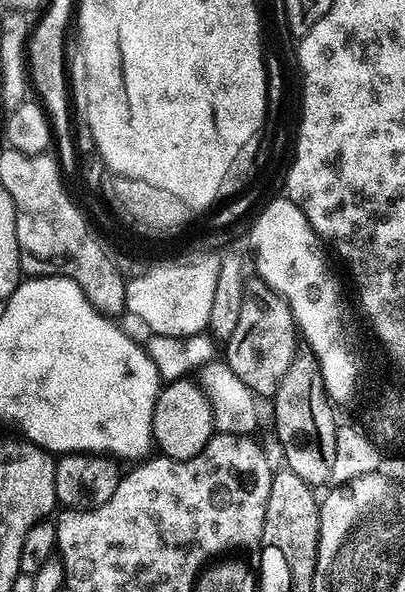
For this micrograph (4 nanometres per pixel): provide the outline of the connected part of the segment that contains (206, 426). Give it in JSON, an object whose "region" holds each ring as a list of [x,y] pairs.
{"region":[[[184,378],[166,383],[160,389],[154,406],[152,439],[158,451],[171,460],[185,461],[196,457],[210,442],[216,431],[215,416],[206,389],[192,380]]]}

